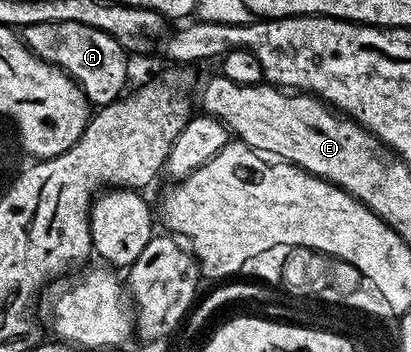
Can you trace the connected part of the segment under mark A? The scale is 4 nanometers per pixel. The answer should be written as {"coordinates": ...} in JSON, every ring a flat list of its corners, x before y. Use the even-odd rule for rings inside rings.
{"coordinates":[[38,22,38,26,22,29,22,39,38,58,68,73,86,94,89,105,103,106,119,100,129,87,129,53,113,36,94,30,94,26,84,26,82,22]]}

